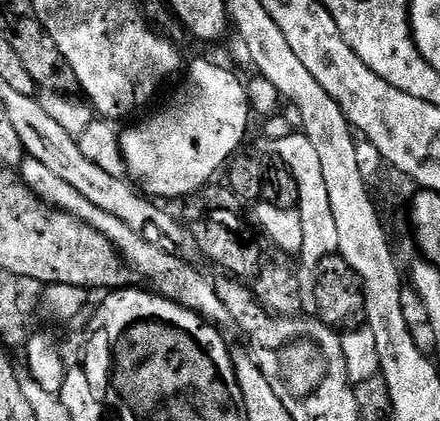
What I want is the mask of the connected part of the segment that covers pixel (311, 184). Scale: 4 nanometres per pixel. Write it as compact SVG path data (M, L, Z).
M302 132L287 134L271 140L261 138L257 142L257 148L258 153L263 154L265 151L277 156L275 158L286 165L293 174L299 190L298 211L303 226L303 248L299 253L299 259L302 260L305 267L311 268L311 270L318 269L325 257L338 253L340 246L337 222L334 221L333 208L329 201L329 190L326 189L325 174L322 173L318 151Z

